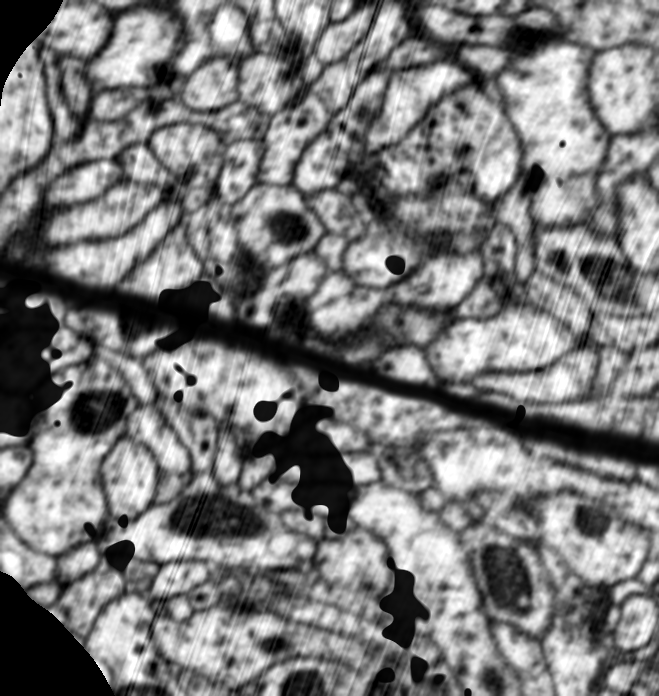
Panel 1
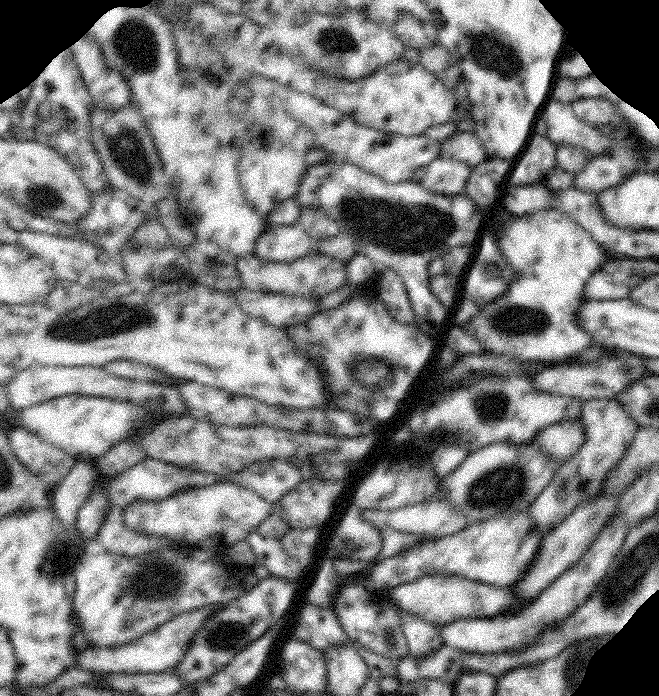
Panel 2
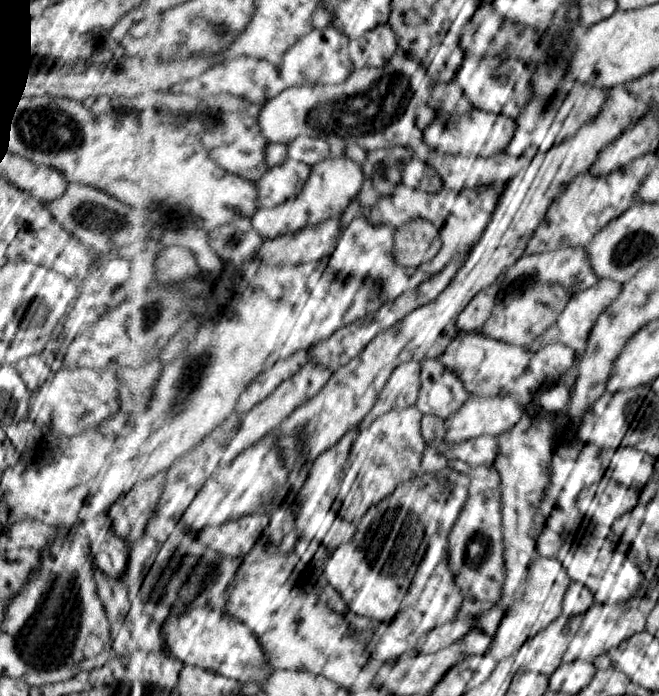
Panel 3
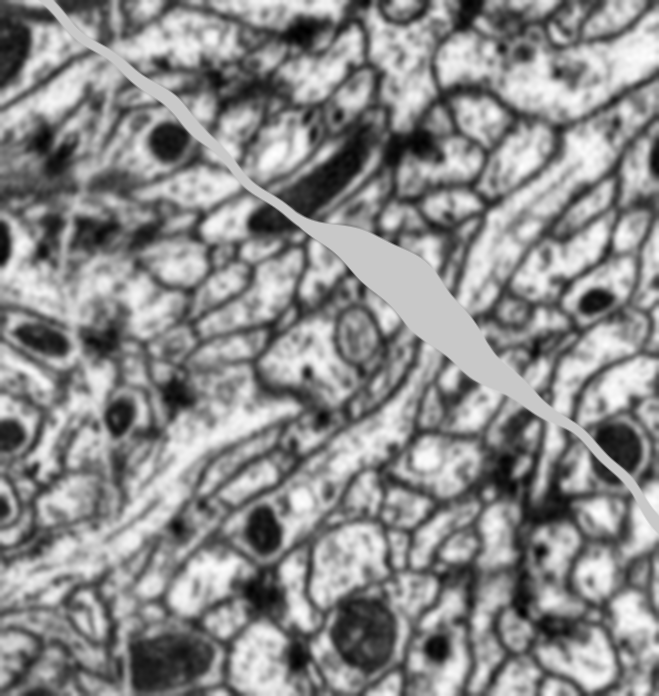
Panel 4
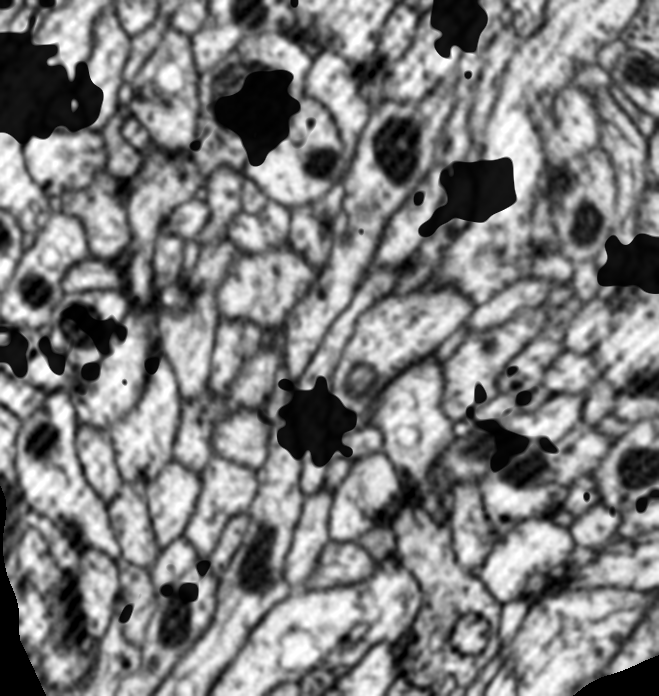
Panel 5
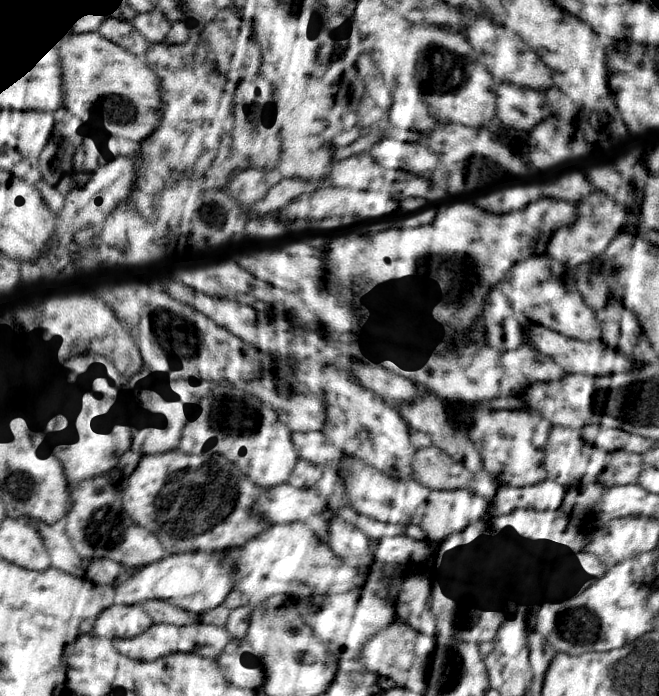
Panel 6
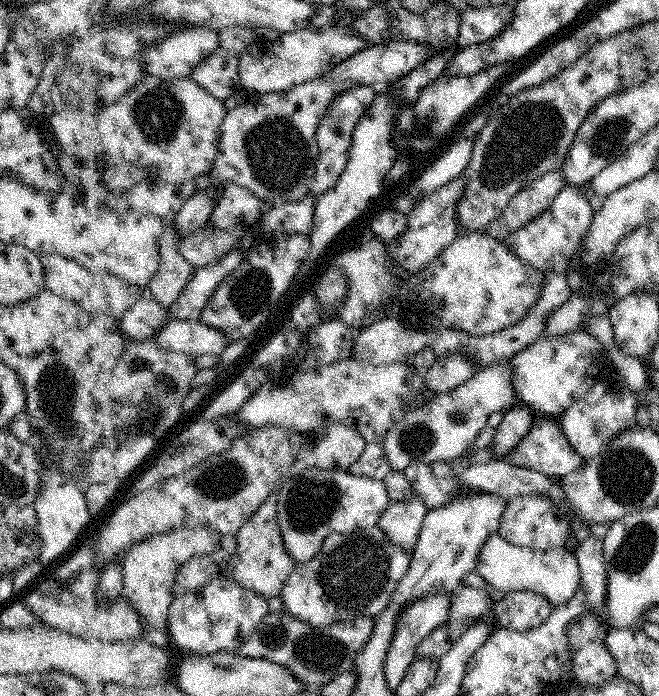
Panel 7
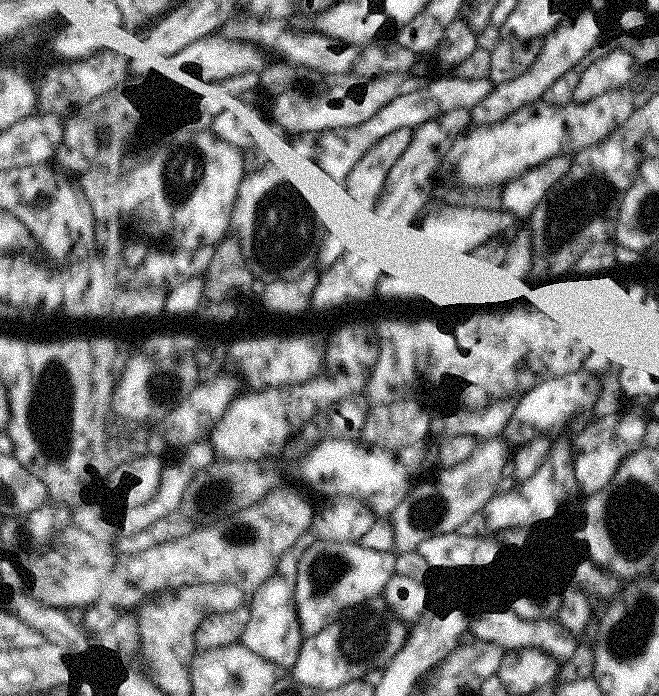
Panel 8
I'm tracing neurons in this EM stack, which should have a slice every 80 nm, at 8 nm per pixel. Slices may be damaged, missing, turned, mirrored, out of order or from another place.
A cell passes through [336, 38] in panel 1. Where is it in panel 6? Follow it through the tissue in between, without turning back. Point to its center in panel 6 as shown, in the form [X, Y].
[158, 641]

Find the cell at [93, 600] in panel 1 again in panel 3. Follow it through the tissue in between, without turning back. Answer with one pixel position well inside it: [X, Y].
[428, 26]

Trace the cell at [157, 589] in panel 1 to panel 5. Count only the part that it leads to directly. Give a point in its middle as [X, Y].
[471, 535]

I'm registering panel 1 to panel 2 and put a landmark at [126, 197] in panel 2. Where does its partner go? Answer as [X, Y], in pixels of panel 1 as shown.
[511, 526]

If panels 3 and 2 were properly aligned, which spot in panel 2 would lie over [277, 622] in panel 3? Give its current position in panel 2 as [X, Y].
[18, 573]

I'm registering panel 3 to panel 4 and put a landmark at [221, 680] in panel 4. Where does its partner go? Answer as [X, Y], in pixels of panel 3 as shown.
[216, 604]

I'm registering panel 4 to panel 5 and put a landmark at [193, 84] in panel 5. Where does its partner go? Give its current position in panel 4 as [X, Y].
[405, 670]

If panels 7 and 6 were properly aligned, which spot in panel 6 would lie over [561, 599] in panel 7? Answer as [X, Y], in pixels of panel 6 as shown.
[284, 689]

